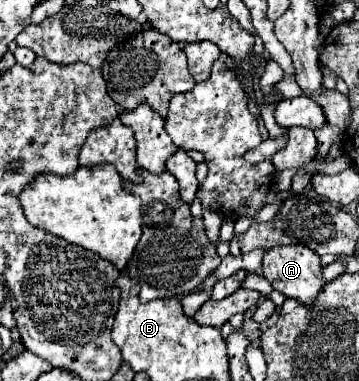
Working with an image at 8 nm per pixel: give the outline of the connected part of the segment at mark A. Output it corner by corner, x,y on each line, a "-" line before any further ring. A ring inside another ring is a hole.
281,245
281,247
269,249
263,257
263,277
273,285
273,289
305,305
311,305
311,301
315,299
315,293
319,293
319,289
323,289
325,285
321,279
319,255
307,249
305,245

